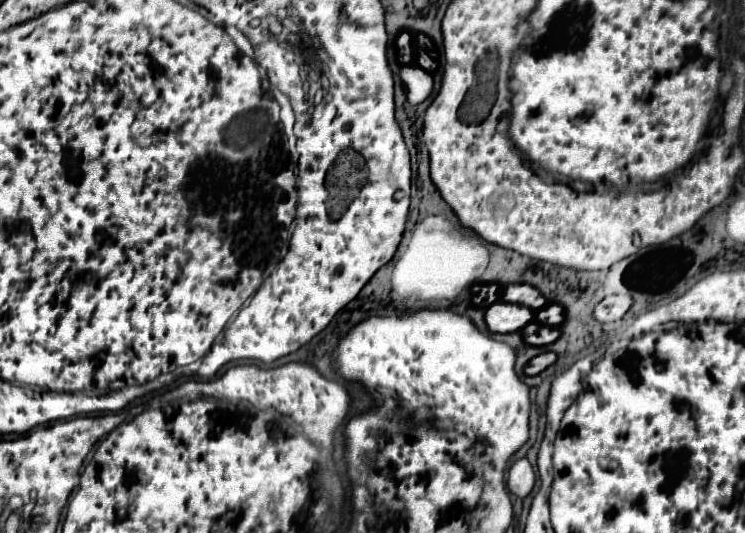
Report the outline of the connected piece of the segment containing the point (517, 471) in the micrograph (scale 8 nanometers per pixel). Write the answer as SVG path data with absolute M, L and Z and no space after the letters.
M526 458L512 464L512 468L508 472L508 490L512 494L526 498L532 492L534 482L536 482L536 476L534 476L534 470Z

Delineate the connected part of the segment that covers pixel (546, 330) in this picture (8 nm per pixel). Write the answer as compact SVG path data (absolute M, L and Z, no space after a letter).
M530 322L524 330L522 330L522 338L526 344L532 346L550 346L554 344L558 338L562 336L562 330L556 326L542 326L540 322Z

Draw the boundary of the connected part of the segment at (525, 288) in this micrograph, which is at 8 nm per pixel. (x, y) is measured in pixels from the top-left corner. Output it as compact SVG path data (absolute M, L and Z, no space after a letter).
M510 284L506 288L504 294L504 302L512 302L512 304L522 304L528 306L532 310L540 310L546 306L546 298L540 294L538 288L530 286L530 284Z

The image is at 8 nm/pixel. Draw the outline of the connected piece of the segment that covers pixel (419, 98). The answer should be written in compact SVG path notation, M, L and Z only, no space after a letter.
M404 66L400 70L400 76L406 86L406 96L408 96L410 104L418 106L432 94L432 88L434 88L432 76L426 70L422 70L420 66L408 66L408 68Z

